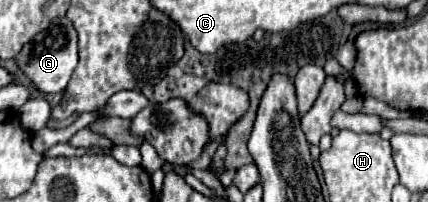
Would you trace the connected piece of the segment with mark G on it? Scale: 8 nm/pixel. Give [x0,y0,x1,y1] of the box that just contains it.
[17,16,79,94]

